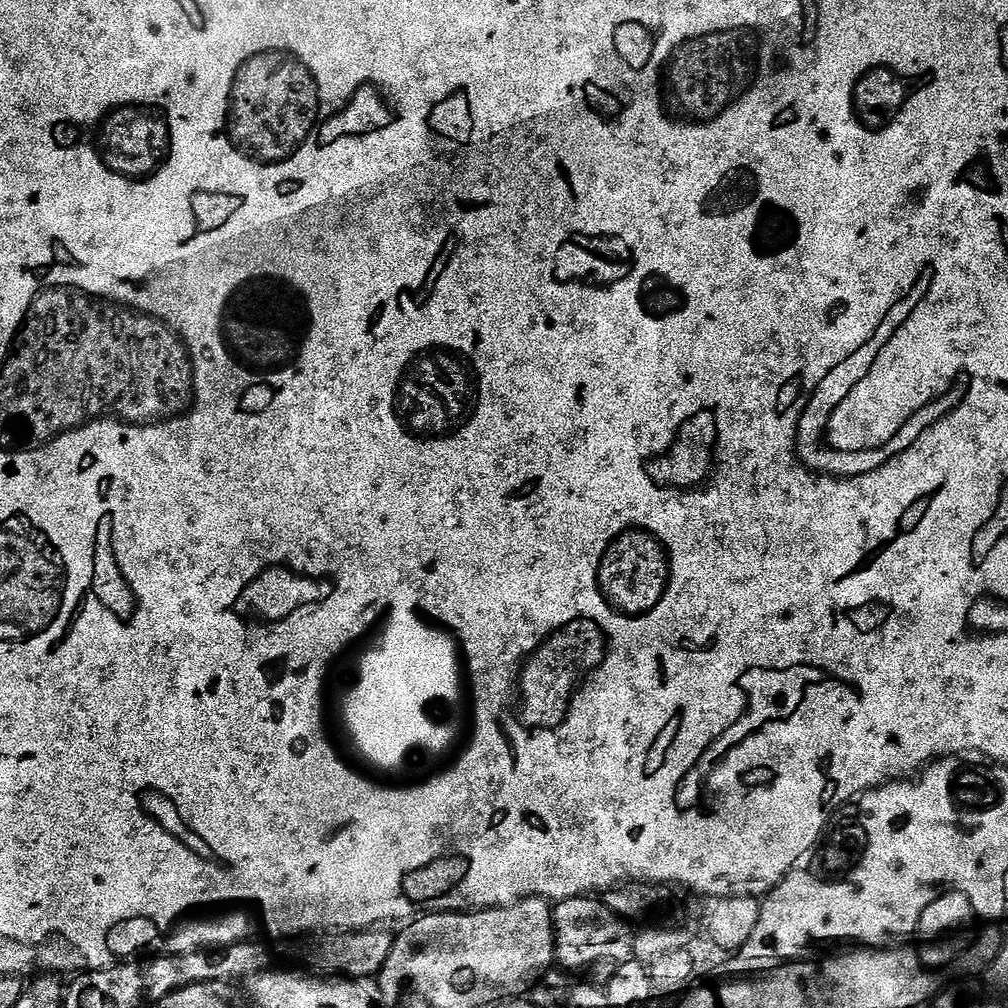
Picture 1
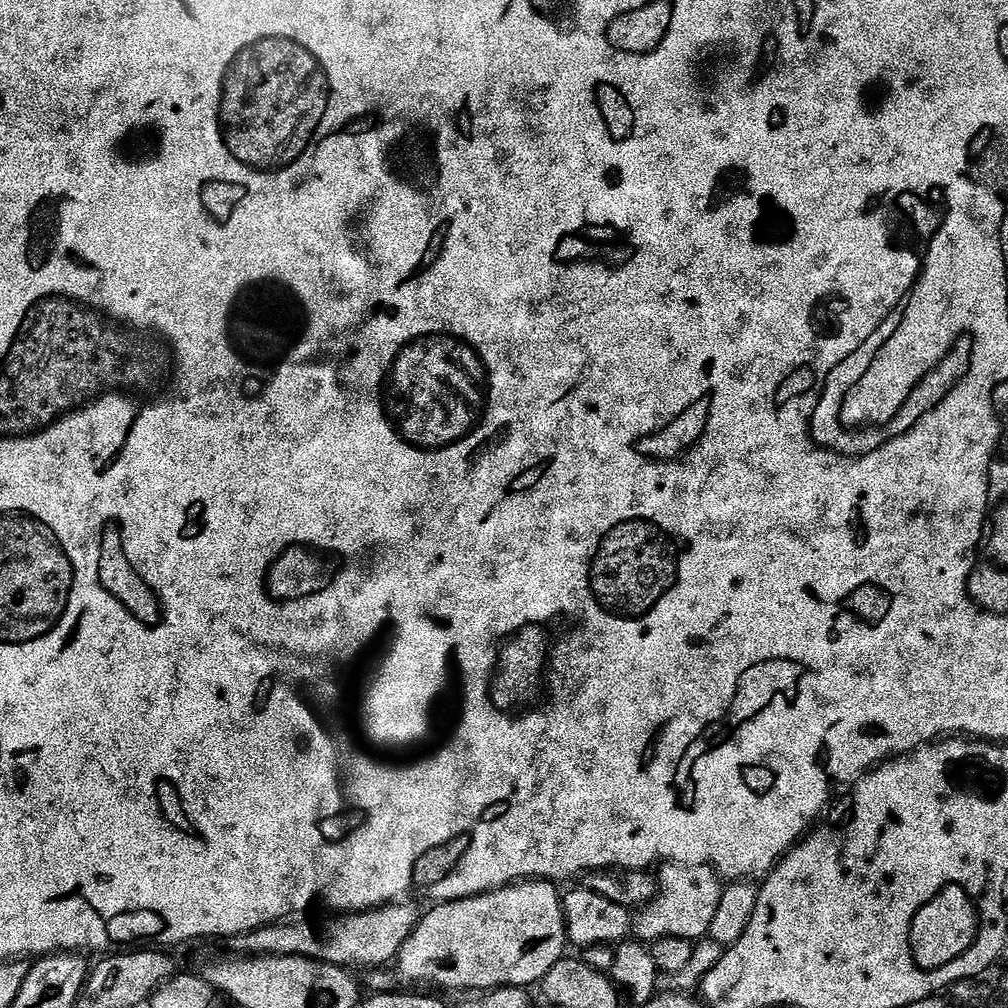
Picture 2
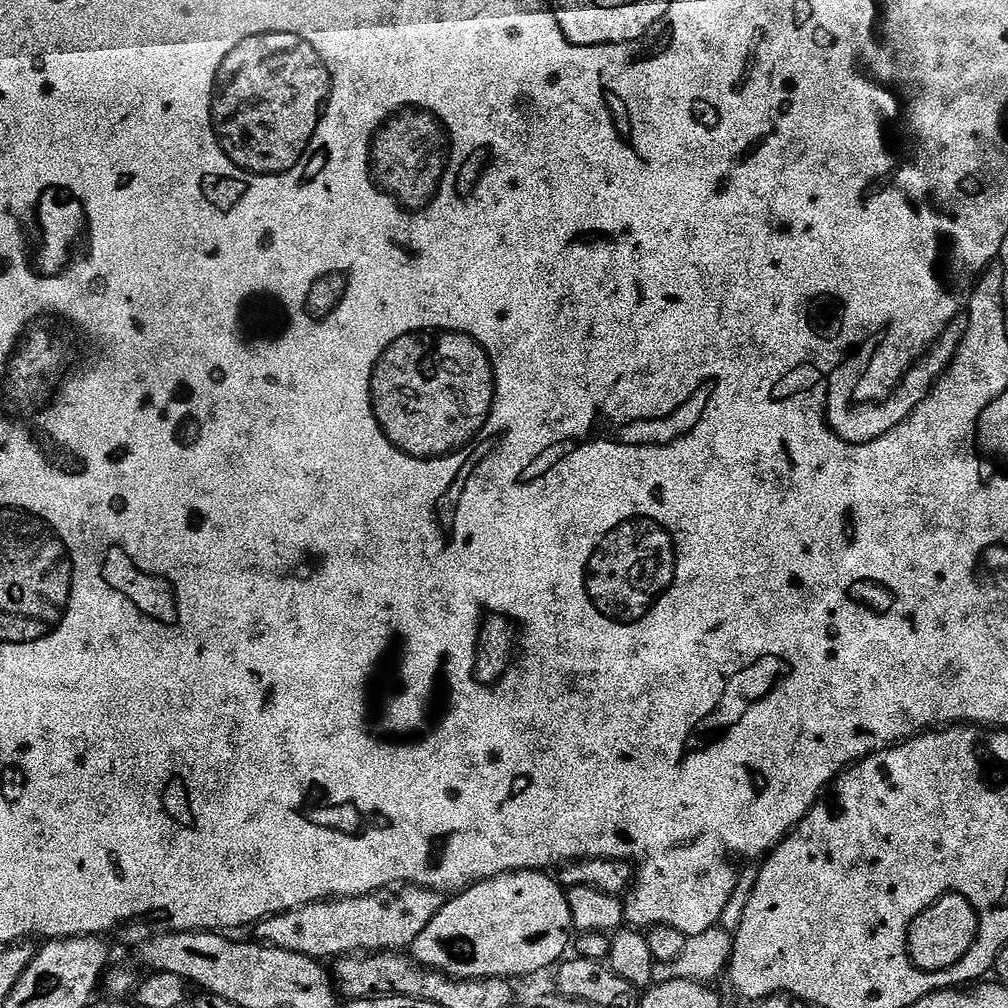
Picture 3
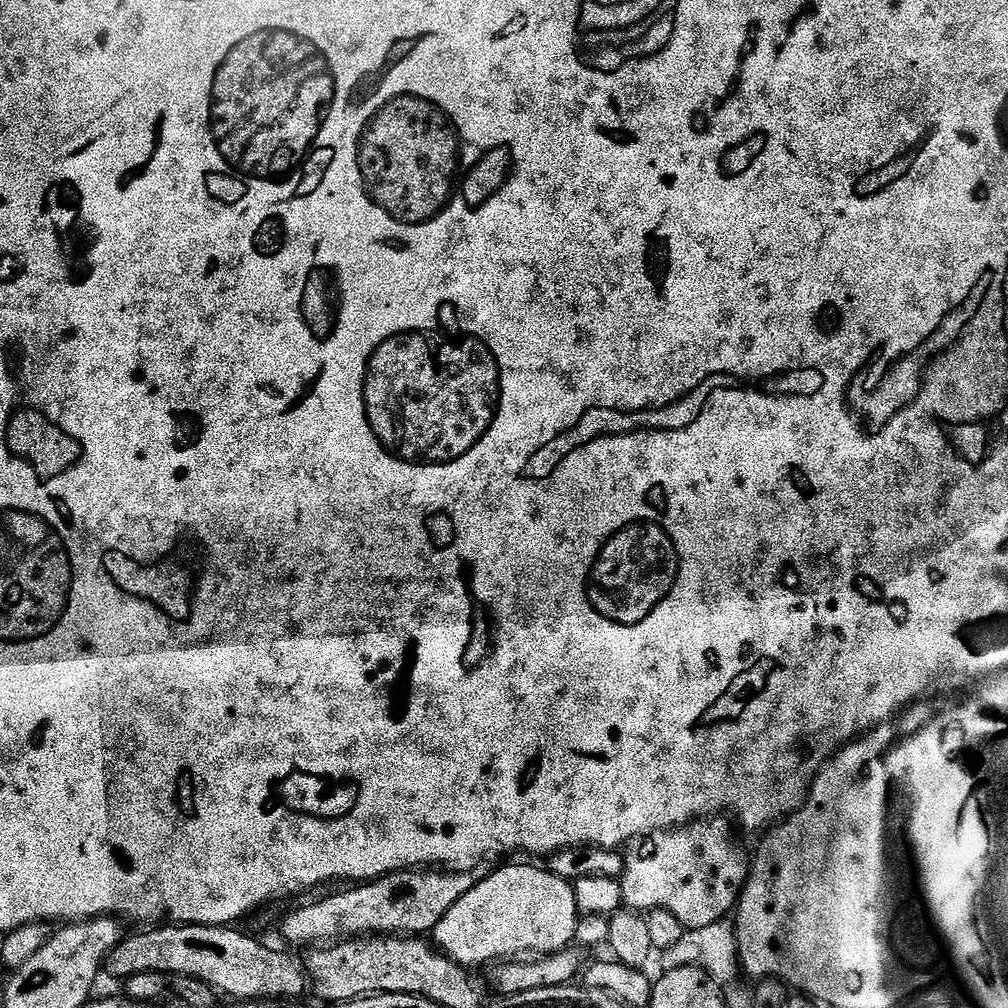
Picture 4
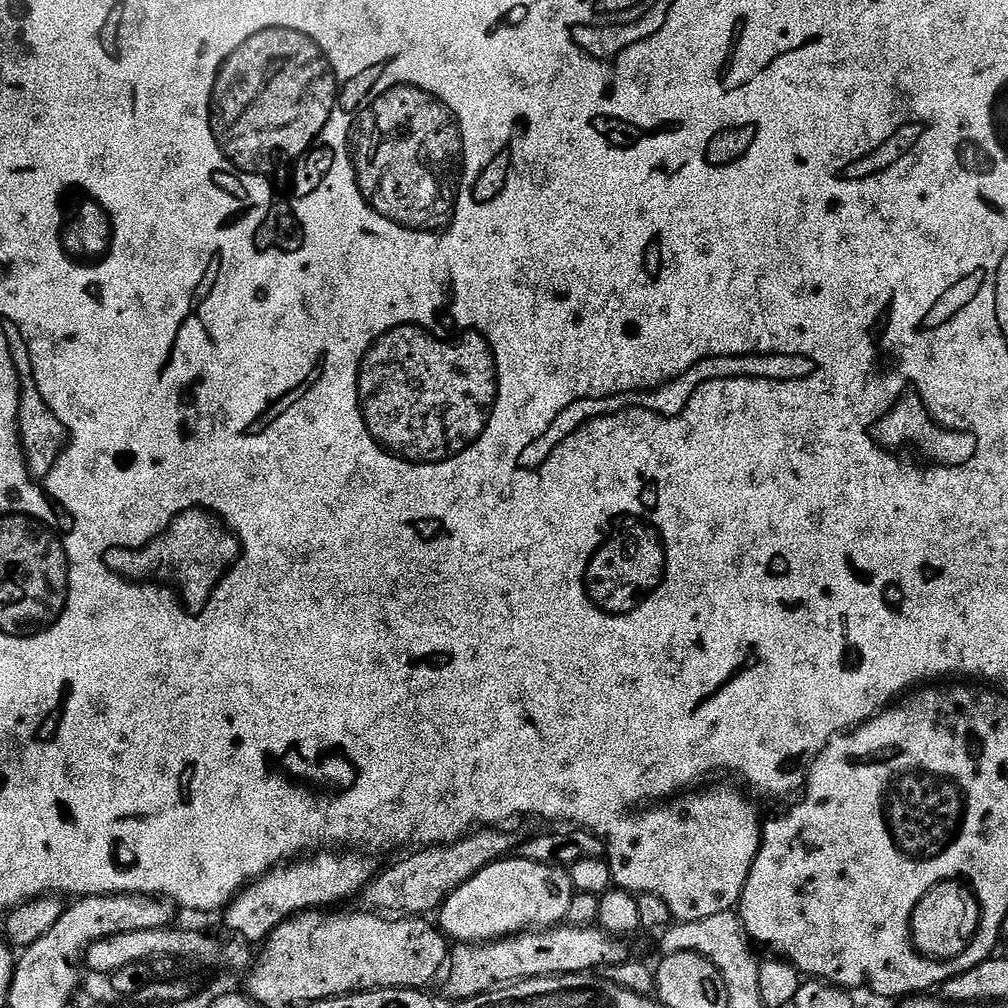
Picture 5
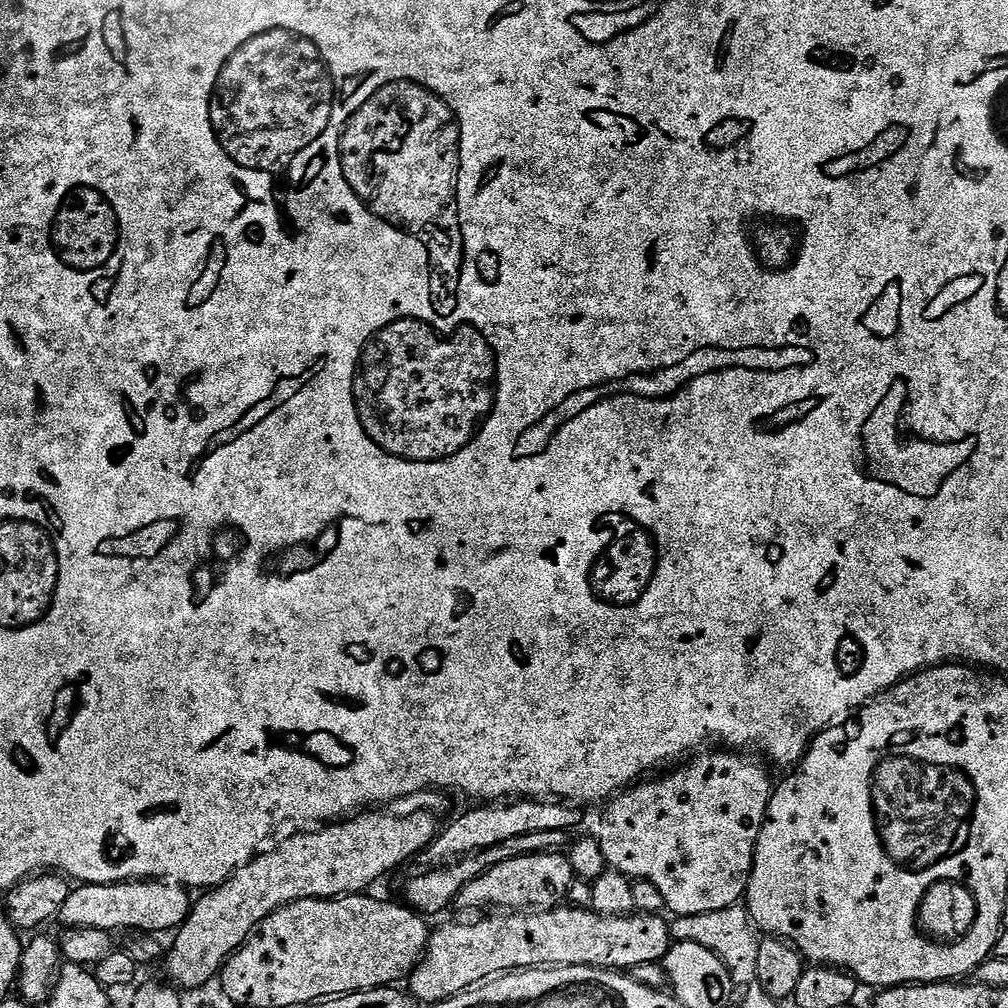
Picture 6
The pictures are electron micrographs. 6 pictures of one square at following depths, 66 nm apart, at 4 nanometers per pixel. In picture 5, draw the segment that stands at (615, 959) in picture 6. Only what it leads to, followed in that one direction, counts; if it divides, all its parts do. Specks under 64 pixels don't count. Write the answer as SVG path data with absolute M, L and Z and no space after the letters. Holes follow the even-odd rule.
M557 926L547 930L522 932L497 940L489 943L486 950L480 946L457 943L451 949L450 959L446 965L446 976L452 980L446 981L444 988L453 996L453 1001L459 1002L468 1000L471 996L481 996L483 992L491 992L497 986L514 984L518 980L533 980L539 976L569 976L575 972L588 974L593 970L604 970L613 964L621 964L627 960L626 948L618 942L621 941L618 941L615 935L605 932L600 926Z

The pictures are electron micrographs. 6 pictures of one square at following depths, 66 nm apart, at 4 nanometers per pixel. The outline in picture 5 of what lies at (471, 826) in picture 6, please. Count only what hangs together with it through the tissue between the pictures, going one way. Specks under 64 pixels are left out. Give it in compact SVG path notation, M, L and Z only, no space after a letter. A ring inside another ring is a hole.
M484 826L479 830L473 830L455 844L421 847L413 856L390 865L385 872L383 869L364 889L362 900L368 903L365 905L369 909L380 914L399 914L407 918L435 913L455 888L461 888L488 864L511 853L508 852L511 848L512 844L508 841L507 834L496 826Z

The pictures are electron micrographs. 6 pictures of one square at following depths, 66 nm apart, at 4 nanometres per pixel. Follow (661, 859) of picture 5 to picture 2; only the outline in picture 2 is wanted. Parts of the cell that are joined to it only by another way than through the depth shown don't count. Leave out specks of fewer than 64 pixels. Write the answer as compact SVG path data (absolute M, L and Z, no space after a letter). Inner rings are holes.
M668 862L659 869L661 872L658 872L658 894L634 916L634 936L637 941L655 942L673 936L696 942L709 935L714 914L724 892L721 877L712 870L699 876L684 867L688 866Z

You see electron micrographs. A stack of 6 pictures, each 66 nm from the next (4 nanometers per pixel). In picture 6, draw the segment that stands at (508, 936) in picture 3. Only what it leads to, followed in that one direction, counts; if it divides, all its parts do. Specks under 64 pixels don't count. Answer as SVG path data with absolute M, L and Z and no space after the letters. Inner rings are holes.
M540 852L537 856L510 858L510 862L495 864L474 882L461 890L459 907L496 910L541 910L563 905L574 877L567 855L560 852Z

